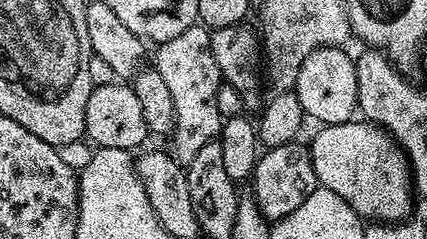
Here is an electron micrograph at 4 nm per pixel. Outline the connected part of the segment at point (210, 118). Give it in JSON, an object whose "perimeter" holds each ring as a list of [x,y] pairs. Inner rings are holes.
{"perimeter":[[[202,23],[185,27],[185,31],[181,31],[181,35],[176,35],[168,41],[158,42],[156,49],[159,50],[156,51],[155,61],[153,61],[153,68],[160,73],[162,82],[169,87],[169,92],[173,95],[175,125],[169,134],[169,140],[171,140],[169,149],[175,160],[184,167],[193,163],[194,157],[201,151],[201,147],[205,147],[205,143],[218,138],[225,120],[217,111],[217,91],[220,85],[224,84],[224,80],[217,67],[217,60],[211,54],[211,32],[212,30]]]}

